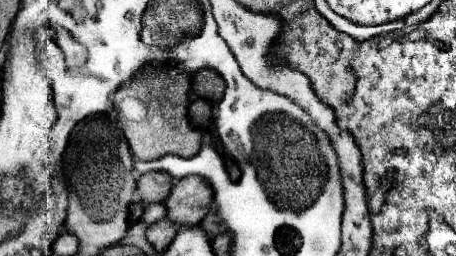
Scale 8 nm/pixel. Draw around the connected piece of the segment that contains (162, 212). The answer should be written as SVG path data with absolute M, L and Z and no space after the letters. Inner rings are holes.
M162 202L160 204L148 204L144 210L144 216L142 216L142 220L146 224L154 224L162 218L166 218L166 206L162 206Z

